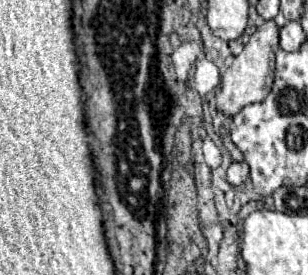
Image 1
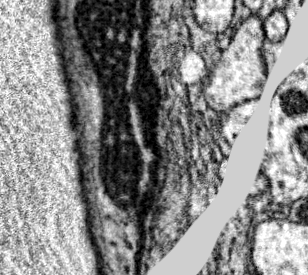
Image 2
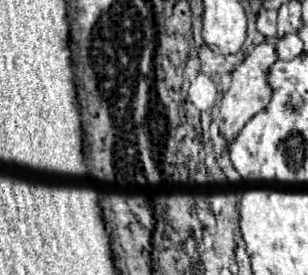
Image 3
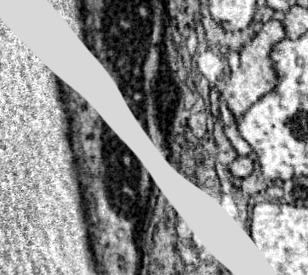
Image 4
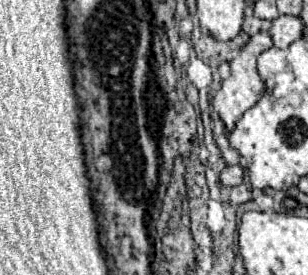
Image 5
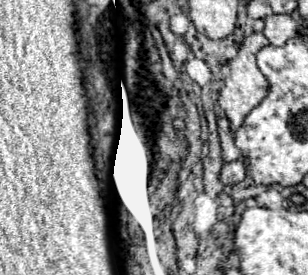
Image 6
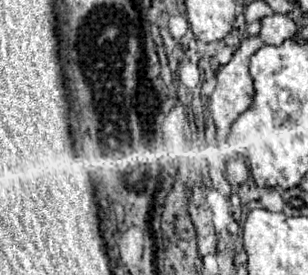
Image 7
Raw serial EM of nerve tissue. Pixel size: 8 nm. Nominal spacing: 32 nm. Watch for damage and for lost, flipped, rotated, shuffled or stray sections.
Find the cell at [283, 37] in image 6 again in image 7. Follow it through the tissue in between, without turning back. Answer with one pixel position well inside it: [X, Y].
[276, 29]

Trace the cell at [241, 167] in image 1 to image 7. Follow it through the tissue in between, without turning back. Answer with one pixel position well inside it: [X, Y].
[237, 173]

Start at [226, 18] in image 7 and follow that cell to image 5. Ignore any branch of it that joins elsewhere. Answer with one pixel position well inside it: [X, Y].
[220, 5]

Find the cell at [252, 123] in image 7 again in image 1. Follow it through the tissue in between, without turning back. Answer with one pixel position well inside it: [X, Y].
[298, 127]

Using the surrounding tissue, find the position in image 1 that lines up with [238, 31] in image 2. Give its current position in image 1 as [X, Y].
[251, 39]

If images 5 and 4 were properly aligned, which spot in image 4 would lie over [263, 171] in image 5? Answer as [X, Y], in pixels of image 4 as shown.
[273, 162]

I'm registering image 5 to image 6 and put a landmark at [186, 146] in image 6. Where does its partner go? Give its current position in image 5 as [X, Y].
[185, 149]

